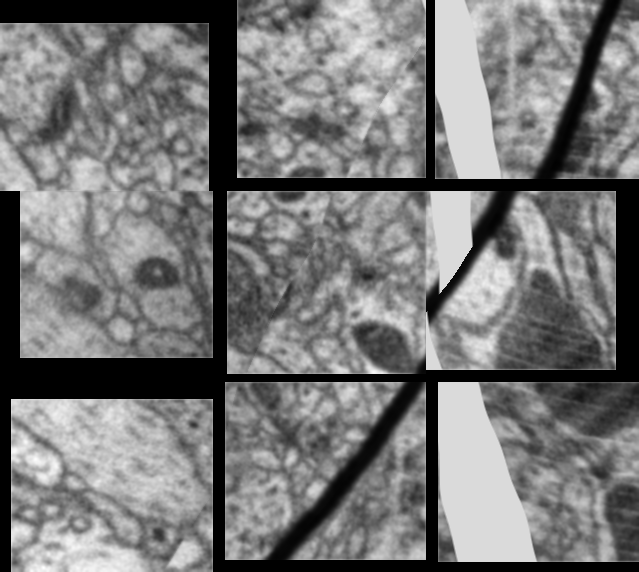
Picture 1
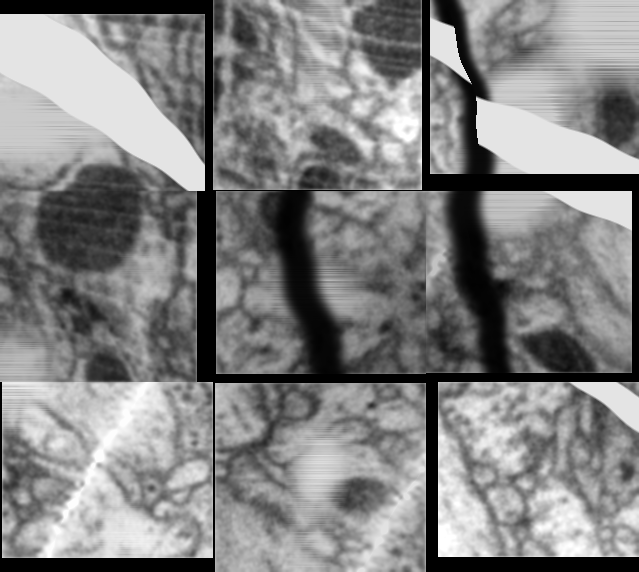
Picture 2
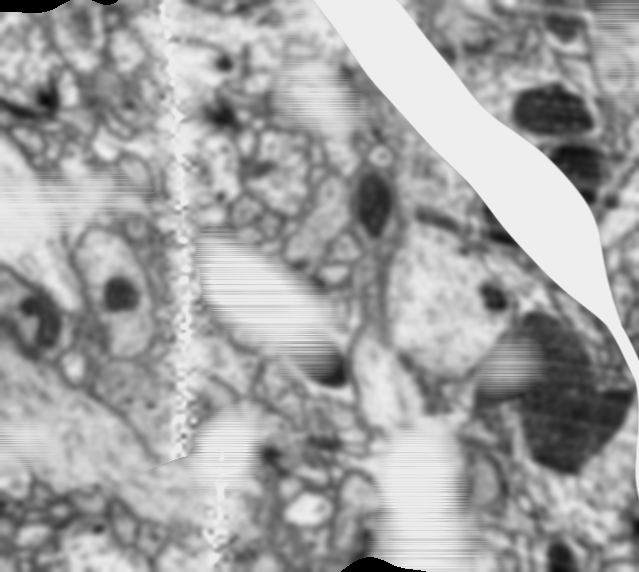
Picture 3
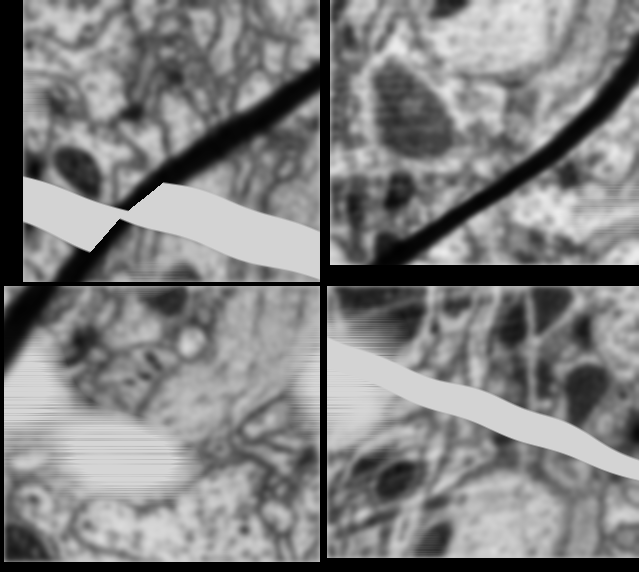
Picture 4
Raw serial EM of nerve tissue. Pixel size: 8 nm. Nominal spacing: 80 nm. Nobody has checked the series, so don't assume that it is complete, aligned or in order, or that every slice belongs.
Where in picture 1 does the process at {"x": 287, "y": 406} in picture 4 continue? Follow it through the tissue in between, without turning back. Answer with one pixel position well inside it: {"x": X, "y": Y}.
{"x": 22, "y": 452}

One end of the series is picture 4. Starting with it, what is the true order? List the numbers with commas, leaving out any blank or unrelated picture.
4, 2, 1, 3

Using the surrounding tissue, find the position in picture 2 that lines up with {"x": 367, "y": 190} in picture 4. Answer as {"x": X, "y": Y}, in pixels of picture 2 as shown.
{"x": 123, "y": 304}

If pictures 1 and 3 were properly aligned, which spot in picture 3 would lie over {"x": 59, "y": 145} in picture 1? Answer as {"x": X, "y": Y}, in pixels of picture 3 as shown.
{"x": 43, "y": 125}

